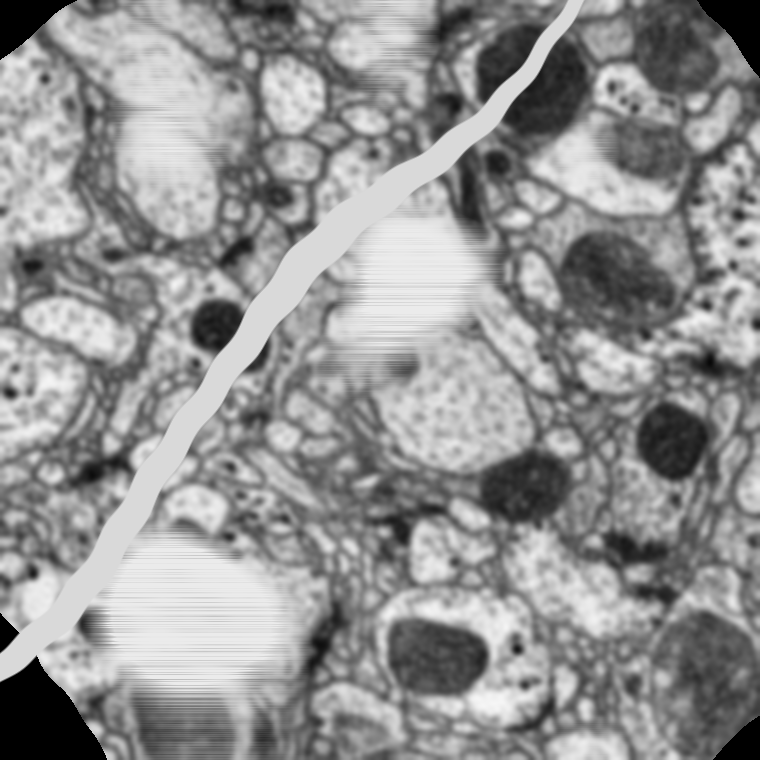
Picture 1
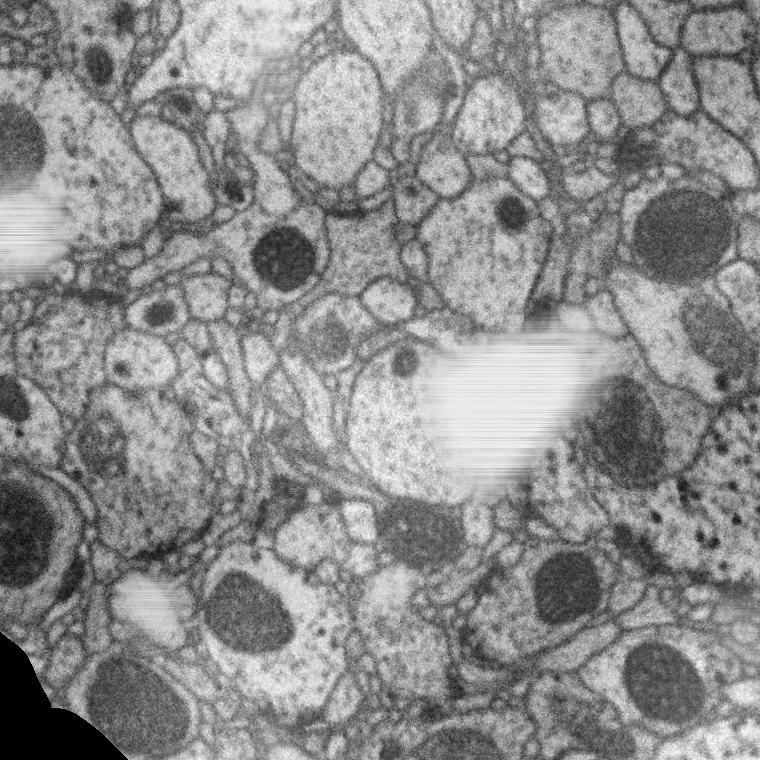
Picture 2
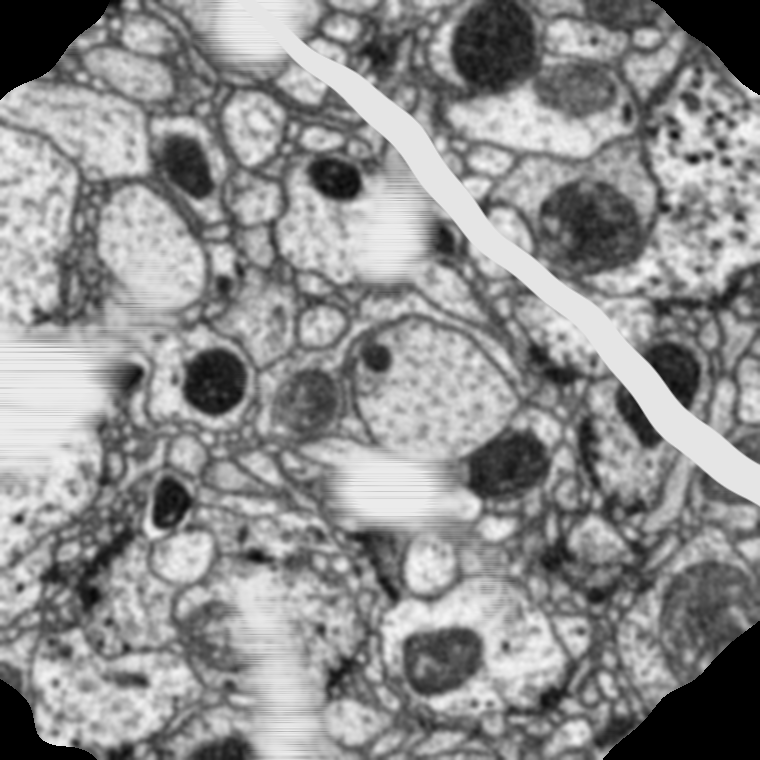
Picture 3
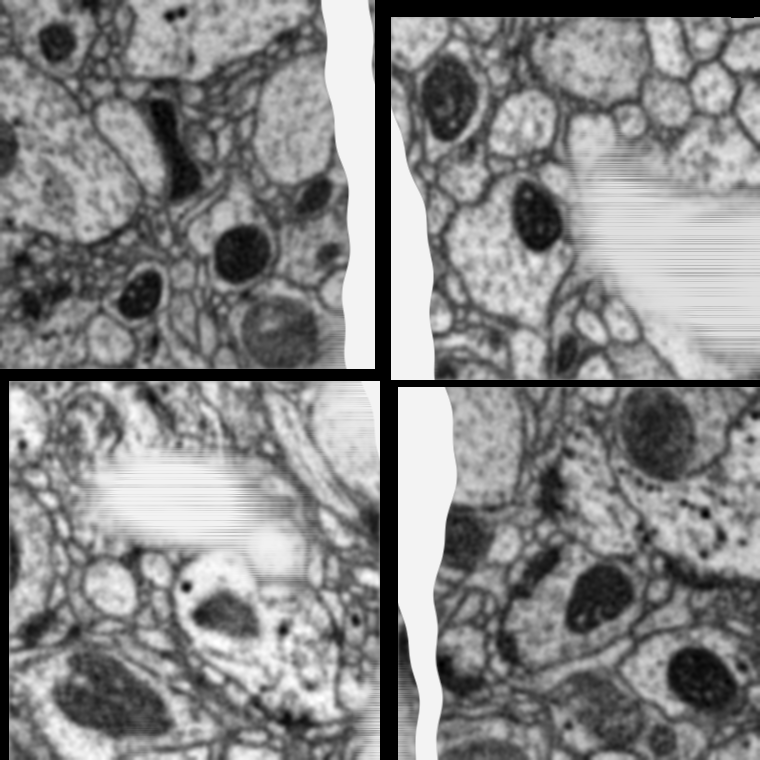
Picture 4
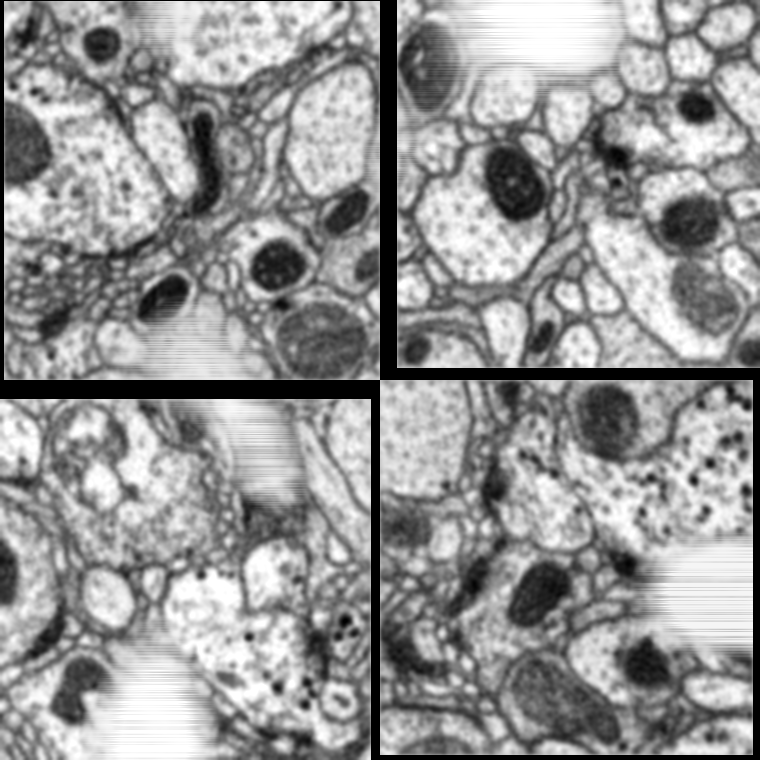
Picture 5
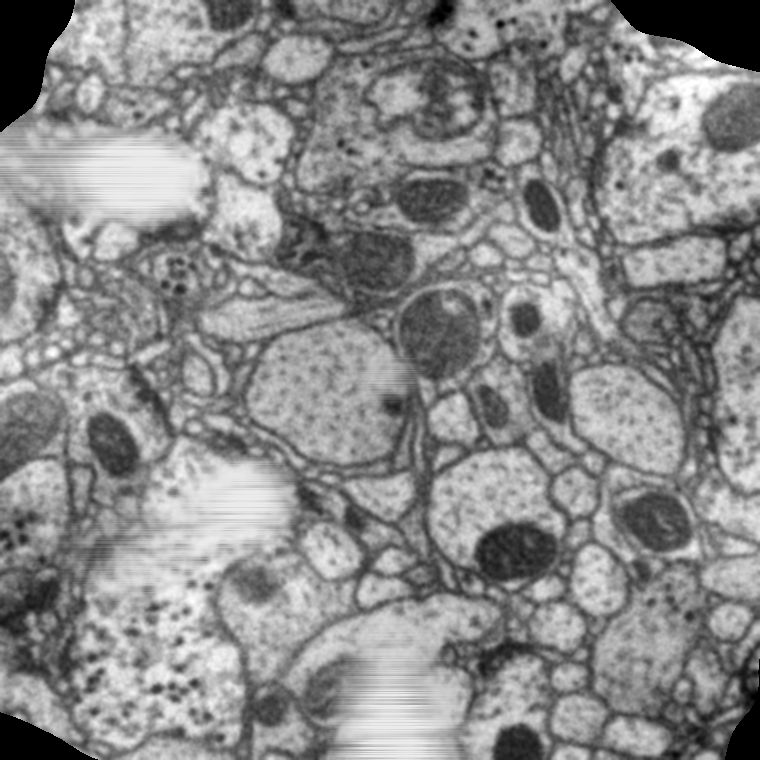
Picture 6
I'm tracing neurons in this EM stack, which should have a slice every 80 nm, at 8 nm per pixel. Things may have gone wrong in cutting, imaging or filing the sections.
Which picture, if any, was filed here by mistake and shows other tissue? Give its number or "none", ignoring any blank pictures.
none

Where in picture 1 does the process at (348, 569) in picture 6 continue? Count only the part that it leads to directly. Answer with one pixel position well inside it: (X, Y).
(535, 281)

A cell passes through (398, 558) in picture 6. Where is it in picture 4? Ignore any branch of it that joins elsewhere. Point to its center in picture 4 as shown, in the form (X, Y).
(589, 323)

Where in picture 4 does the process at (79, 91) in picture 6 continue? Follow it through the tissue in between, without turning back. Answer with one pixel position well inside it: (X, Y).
(244, 758)

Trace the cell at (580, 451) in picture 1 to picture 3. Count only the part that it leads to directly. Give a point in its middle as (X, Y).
(548, 430)

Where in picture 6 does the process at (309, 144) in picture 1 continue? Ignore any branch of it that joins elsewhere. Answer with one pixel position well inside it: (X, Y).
(576, 492)

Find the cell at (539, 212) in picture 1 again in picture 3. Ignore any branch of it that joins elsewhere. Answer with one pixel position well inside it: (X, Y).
(484, 158)

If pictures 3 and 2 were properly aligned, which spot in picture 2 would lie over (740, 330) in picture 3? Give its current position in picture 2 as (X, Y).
(644, 609)

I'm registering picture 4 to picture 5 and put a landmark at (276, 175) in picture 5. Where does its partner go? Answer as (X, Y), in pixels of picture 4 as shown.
(238, 166)

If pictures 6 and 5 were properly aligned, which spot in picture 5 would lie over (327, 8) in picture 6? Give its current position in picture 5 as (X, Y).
(42, 582)

